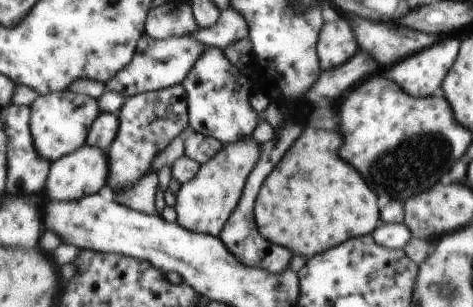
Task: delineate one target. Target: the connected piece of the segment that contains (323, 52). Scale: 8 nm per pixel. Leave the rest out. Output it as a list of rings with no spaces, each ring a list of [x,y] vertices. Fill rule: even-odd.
[[[338,17],[335,21],[324,21],[320,29],[320,36],[316,43],[316,52],[322,70],[330,70],[334,66],[344,64],[348,58],[354,56],[358,50],[354,34],[344,18]]]

